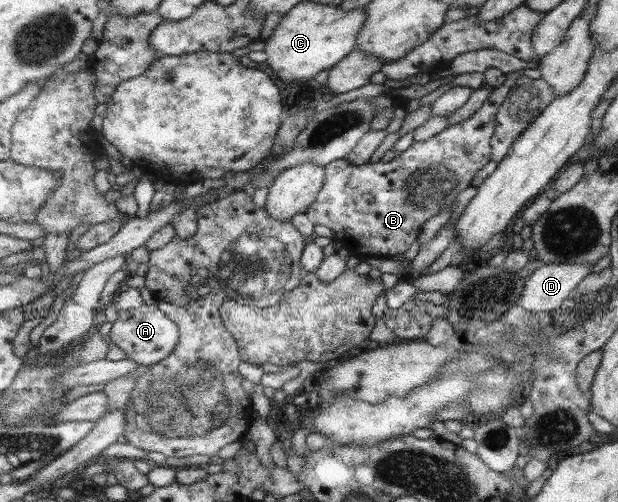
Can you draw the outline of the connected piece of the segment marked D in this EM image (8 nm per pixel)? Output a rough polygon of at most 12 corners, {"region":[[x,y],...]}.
{"region":[[544,263],[527,278],[517,308],[562,308],[593,263]]}

